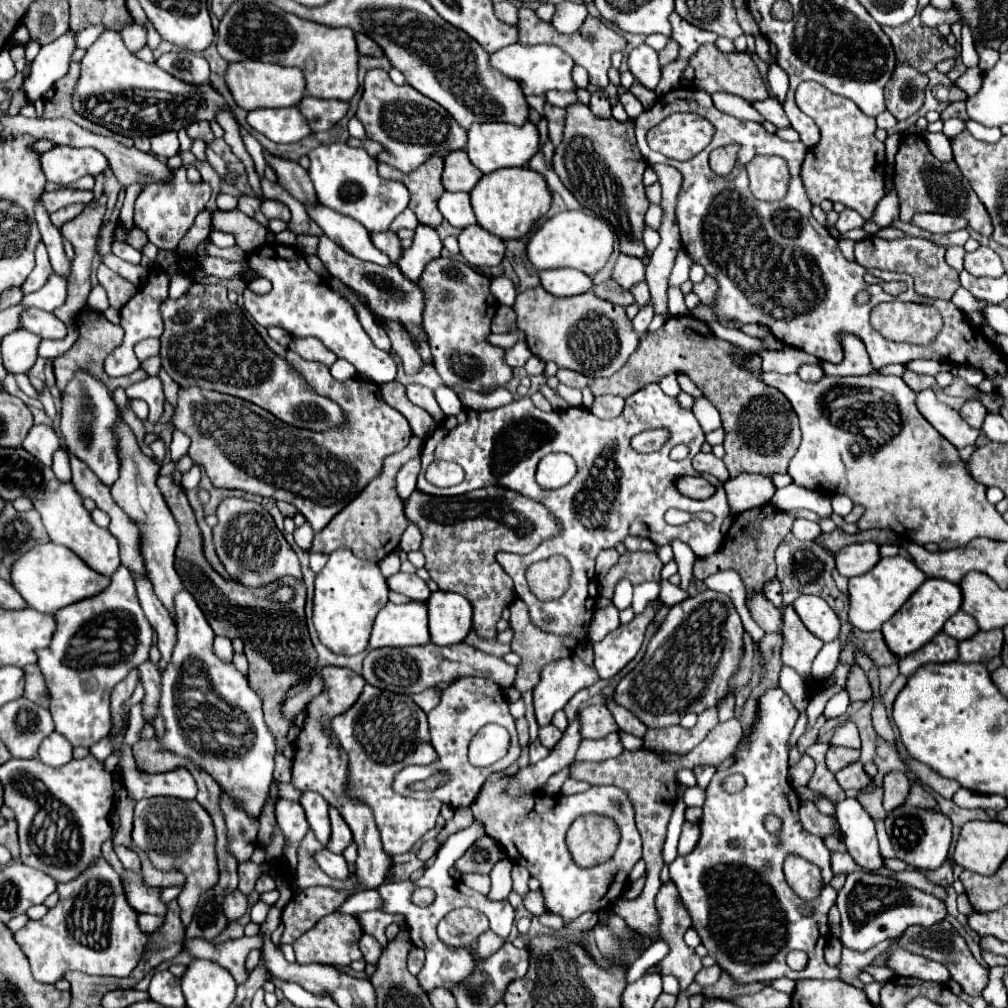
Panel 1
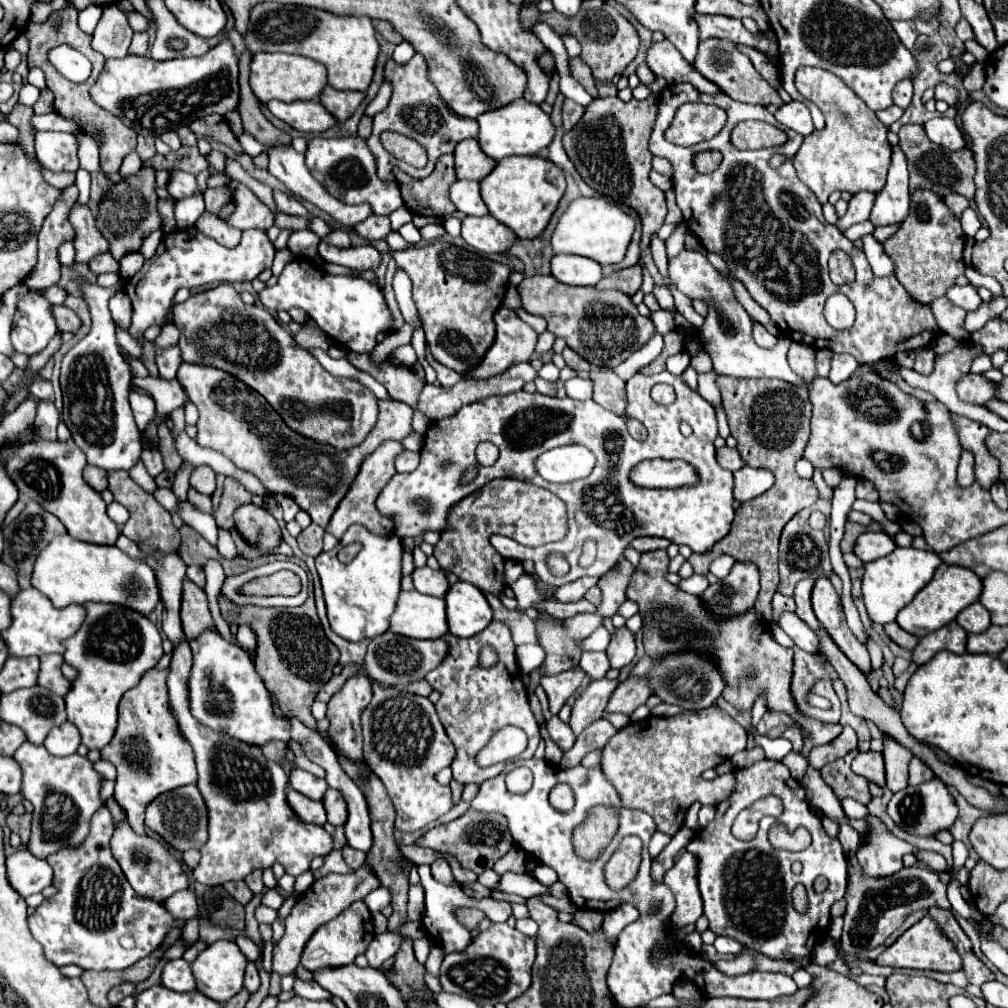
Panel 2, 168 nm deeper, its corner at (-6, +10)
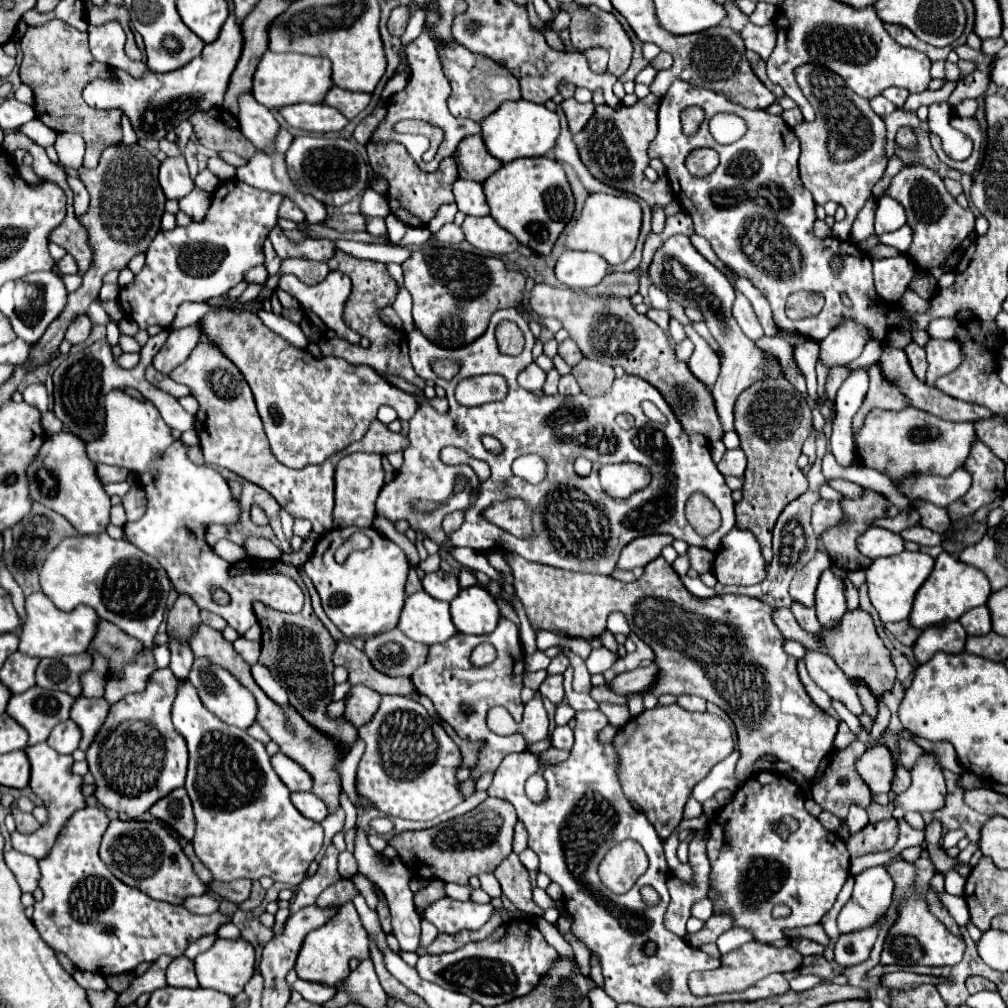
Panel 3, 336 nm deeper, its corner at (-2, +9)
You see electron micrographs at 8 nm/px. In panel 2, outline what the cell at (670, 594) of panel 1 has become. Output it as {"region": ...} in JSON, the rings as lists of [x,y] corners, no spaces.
{"region":[[[692,574],[690,578],[680,580],[680,584],[678,584],[680,590],[684,590],[684,592],[688,592],[688,594],[696,594],[696,596],[702,594],[702,592],[706,590],[706,586],[708,586],[706,576],[698,576],[698,574]]]}

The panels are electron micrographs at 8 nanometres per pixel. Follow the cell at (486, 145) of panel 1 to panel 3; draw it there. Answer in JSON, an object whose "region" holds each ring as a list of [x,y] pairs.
{"region":[[[526,99],[502,103],[500,109],[494,111],[490,117],[486,117],[480,125],[482,125],[482,137],[488,151],[502,163],[508,163],[518,157],[546,155],[550,149],[554,149],[556,139],[560,135],[558,115],[546,109],[544,105],[530,103]]]}

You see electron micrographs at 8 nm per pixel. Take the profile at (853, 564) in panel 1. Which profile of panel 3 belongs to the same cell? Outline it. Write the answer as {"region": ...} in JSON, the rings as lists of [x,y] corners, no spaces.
{"region":[[[872,527],[858,537],[858,551],[870,559],[890,557],[904,551],[904,539],[882,527]]]}

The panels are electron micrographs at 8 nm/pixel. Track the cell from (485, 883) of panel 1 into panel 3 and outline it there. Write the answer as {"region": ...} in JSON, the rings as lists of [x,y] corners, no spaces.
{"region":[[[490,873],[490,875],[482,875],[480,877],[480,883],[482,883],[482,889],[490,895],[490,897],[500,897],[502,895],[502,889],[500,889],[500,883],[498,879]]]}

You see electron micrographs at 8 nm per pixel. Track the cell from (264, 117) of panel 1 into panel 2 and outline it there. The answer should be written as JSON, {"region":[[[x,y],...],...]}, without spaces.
{"region":[[[270,100],[268,110],[300,132],[324,132],[336,124],[336,118],[316,100],[308,102],[280,102]]]}

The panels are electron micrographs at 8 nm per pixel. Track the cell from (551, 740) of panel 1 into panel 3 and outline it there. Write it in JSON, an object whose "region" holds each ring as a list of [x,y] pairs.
{"region":[[[568,725],[556,727],[556,729],[552,731],[552,747],[570,751],[572,745],[574,745],[574,733],[572,733],[572,729],[570,729]]]}

